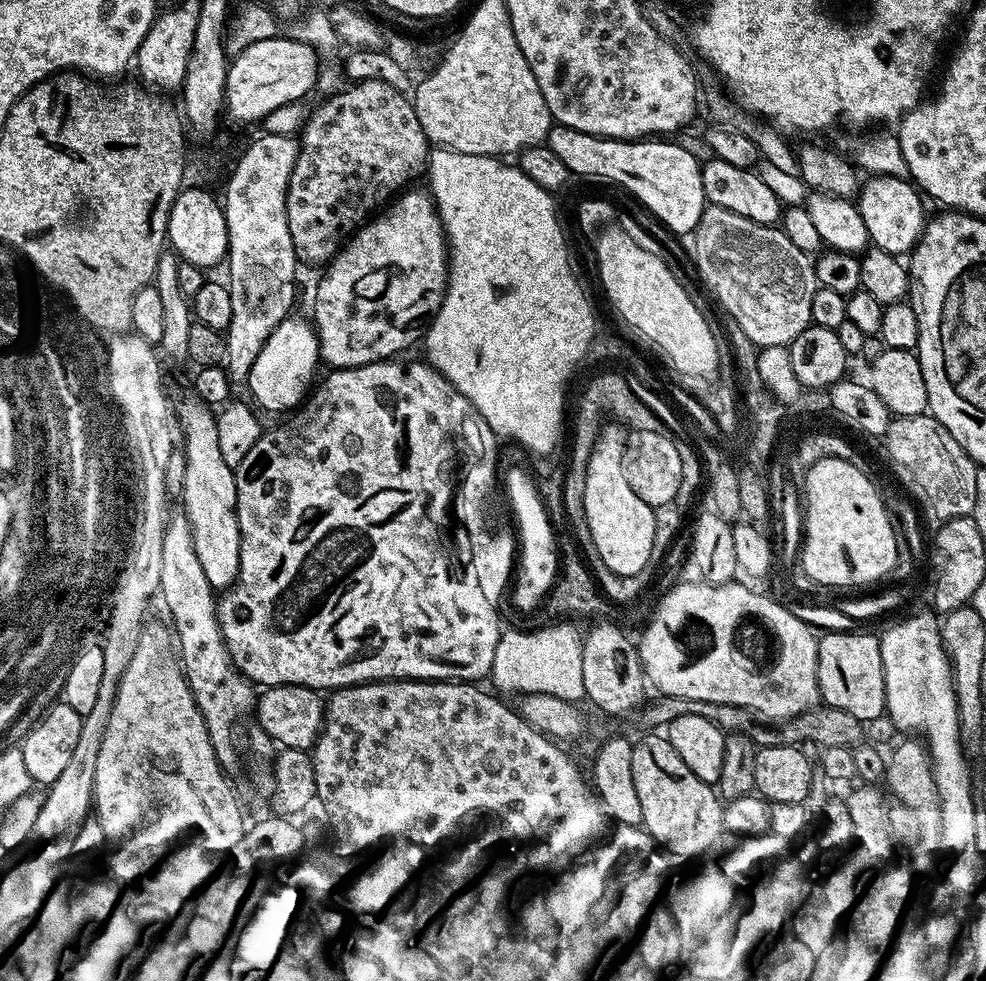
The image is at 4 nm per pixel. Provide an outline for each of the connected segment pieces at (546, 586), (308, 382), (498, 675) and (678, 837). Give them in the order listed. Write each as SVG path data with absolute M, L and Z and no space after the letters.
M512 470L506 476L508 498L520 530L522 556L518 558L518 582L514 592L514 602L520 610L532 610L541 605L548 596L560 571L558 542L554 536L548 516L544 510L545 503L537 492L537 487L528 480L520 470Z
M292 314L281 321L266 338L265 344L254 359L246 388L252 391L251 399L257 405L260 403L268 412L291 413L304 403L313 387L312 375L316 372L316 364L321 363L320 339L316 336L315 327L305 320L299 320L296 314Z
M552 622L549 628L536 628L533 632L519 632L512 628L501 631L498 650L490 673L499 691L519 694L550 694L573 702L585 699L582 686L582 632L568 622Z
M648 734L645 740L636 740L634 750L634 790L638 790L638 803L642 806L642 828L657 845L663 846L676 856L700 856L722 832L722 800L713 785L702 782L686 762L674 750L667 735Z

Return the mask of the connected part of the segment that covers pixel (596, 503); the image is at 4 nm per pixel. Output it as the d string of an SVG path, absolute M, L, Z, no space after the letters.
M619 422L605 423L599 429L596 440L592 443L592 452L588 455L584 495L590 537L598 548L604 566L620 576L636 575L652 564L651 547L654 544L655 530L653 509L638 498L623 473L625 437L625 425Z

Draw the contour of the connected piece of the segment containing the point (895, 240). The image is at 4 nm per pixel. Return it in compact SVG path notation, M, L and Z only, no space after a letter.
M883 175L865 179L858 193L858 207L862 222L866 222L869 241L895 256L911 253L924 232L926 215L923 202L921 193L907 179Z

